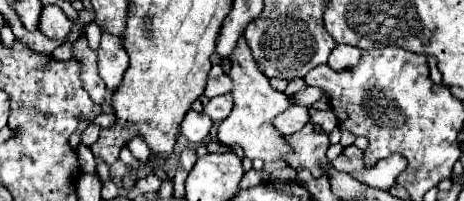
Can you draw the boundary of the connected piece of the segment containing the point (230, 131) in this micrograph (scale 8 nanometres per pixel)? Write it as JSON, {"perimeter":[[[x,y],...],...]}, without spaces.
{"perimeter":[[[244,37],[238,39],[238,45],[234,53],[230,53],[228,61],[230,61],[230,69],[226,75],[234,81],[234,89],[232,89],[234,107],[232,107],[232,113],[218,125],[218,141],[224,145],[240,145],[244,151],[244,157],[248,159],[262,159],[262,161],[284,159],[290,153],[290,147],[284,141],[284,137],[274,129],[272,119],[292,105],[288,95],[274,91],[270,87],[268,77],[262,71],[258,71],[256,61],[252,59],[252,53]]]}

